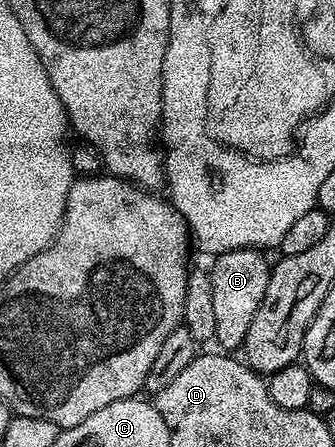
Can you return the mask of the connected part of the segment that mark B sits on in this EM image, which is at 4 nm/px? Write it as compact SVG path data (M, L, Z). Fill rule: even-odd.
M260 251L221 252L210 268L212 290L214 291L214 335L215 344L224 351L236 351L254 323L254 315L266 295L266 283L270 283L272 265Z

